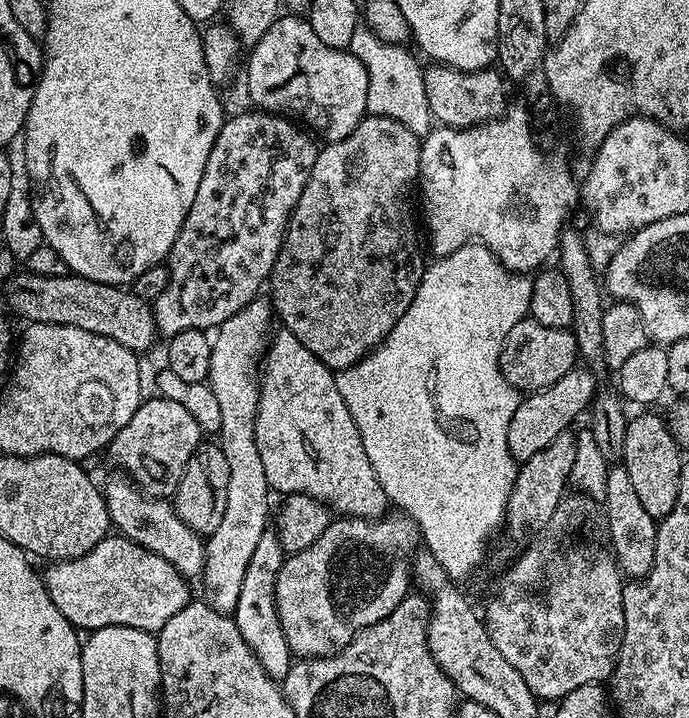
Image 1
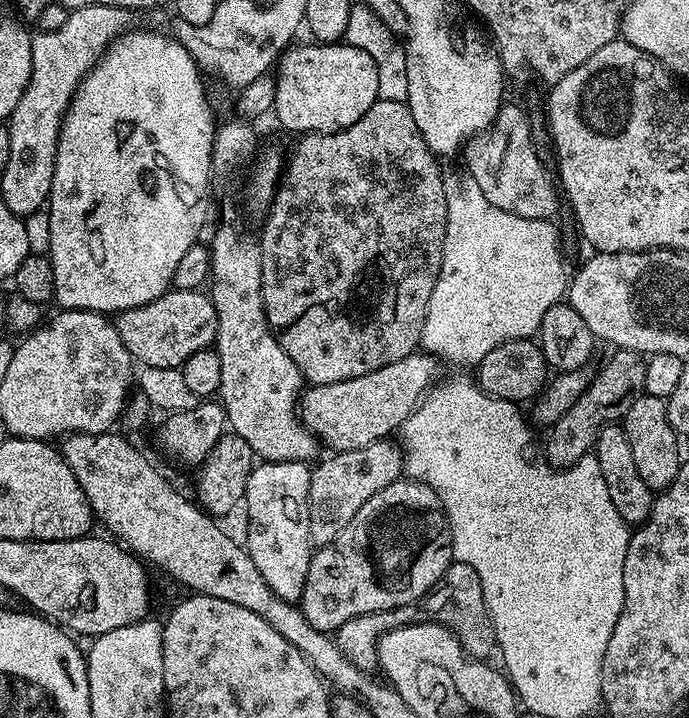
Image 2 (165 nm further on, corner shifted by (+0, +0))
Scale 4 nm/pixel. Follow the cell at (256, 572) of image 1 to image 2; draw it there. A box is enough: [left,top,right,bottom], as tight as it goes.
[242,461,314,604]

